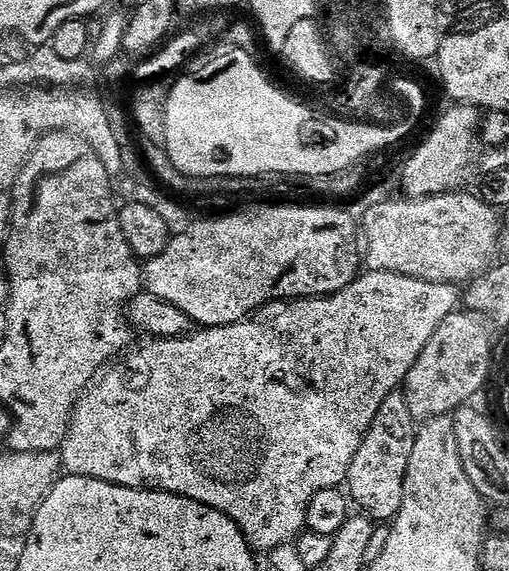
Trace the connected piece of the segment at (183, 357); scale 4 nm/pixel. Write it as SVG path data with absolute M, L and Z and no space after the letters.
M373 271L363 272L363 277L355 276L350 284L345 285L338 293L331 293L328 297L308 297L305 299L287 299L267 304L257 310L249 319L237 321L231 325L215 325L213 327L202 327L197 331L191 331L185 337L176 339L164 339L163 337L152 337L142 339L142 342L131 344L125 353L121 354L113 362L112 367L107 368L97 379L91 381L85 393L78 398L77 405L74 406L70 414L70 425L66 429L66 437L60 446L60 456L62 458L63 470L72 477L91 477L97 481L107 481L113 485L126 485L130 489L149 489L151 491L161 491L163 493L177 493L179 497L187 497L193 501L199 501L201 505L207 505L210 509L220 511L226 517L232 518L237 523L238 530L246 537L246 542L250 544L251 550L266 549L273 551L280 545L293 542L304 529L306 505L312 500L314 493L325 489L337 489L346 480L346 472L352 463L354 453L358 450L358 445L362 442L362 435L370 425L374 417L374 412L380 407L380 403L389 393L395 392L405 382L406 372L414 366L414 361L420 355L420 351L428 343L428 339L440 327L440 323L445 317L455 312L460 305L460 289L458 285L445 285L444 283L432 283L431 281L421 281L415 277L406 277L402 273L376 273Z

